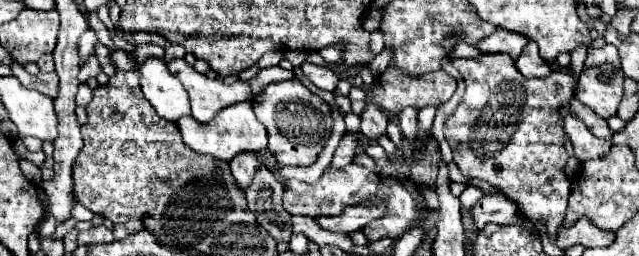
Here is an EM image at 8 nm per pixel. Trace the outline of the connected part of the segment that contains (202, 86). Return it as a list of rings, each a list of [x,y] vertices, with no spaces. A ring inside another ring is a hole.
[[[175,59],[167,67],[185,85],[191,101],[191,115],[199,123],[209,123],[221,109],[247,101],[253,95],[247,81],[237,79],[233,85],[225,85],[219,79],[197,73],[183,59]]]

